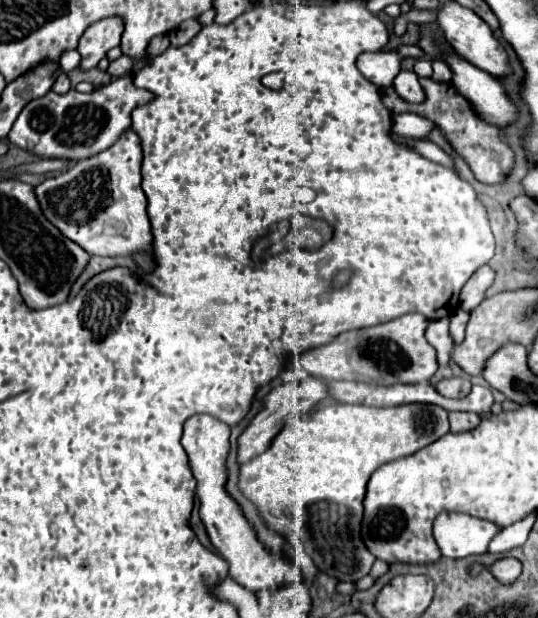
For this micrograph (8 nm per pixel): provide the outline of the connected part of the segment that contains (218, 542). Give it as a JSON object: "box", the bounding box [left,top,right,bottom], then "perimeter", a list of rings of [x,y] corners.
{"box":[181,414,301,592],"perimeter":[[[195,414],[185,420],[181,444],[189,454],[189,462],[197,480],[197,496],[201,500],[201,520],[207,528],[211,544],[229,562],[229,574],[241,586],[257,592],[265,588],[279,588],[283,584],[301,584],[301,570],[291,562],[267,552],[255,538],[253,528],[243,518],[237,502],[225,492],[225,458],[229,452],[229,426],[211,414]]]}

